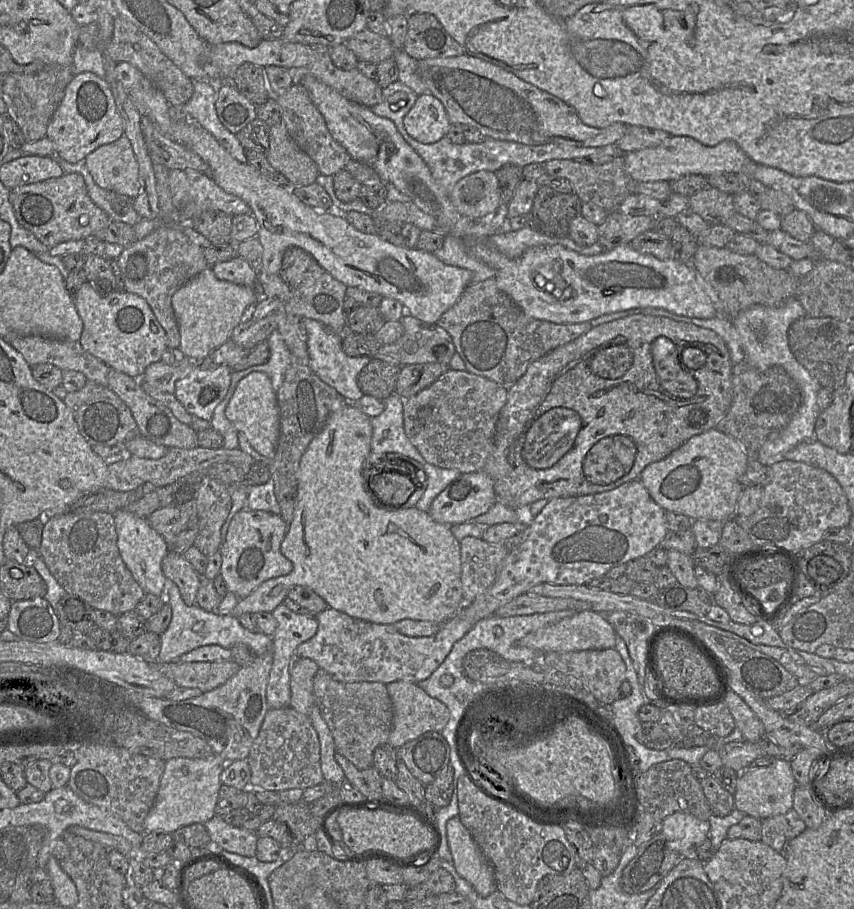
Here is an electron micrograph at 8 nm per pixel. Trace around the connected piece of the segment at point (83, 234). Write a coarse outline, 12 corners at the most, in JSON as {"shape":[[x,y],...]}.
{"shape":[[79,173],[11,189],[17,221],[47,247],[112,220]]}

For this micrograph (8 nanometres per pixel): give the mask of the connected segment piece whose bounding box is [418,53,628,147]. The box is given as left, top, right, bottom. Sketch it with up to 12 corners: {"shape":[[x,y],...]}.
{"shape":[[467,53],[418,60],[452,125],[526,145],[601,147],[561,99]]}

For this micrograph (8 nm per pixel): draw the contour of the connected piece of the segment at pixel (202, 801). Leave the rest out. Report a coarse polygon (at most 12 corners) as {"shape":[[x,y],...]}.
{"shape":[[167,760],[145,830],[173,833],[215,815],[227,762]]}

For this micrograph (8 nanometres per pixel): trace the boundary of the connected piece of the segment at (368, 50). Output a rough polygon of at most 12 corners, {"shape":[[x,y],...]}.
{"shape":[[368,28],[344,43],[378,64],[394,55],[390,37]]}

